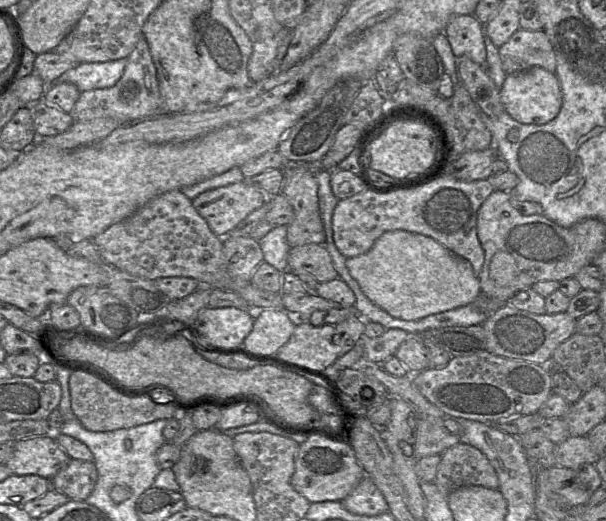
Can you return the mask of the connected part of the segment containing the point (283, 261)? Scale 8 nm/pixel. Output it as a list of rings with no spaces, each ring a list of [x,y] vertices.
[[[287,225],[275,226],[258,241],[264,261],[280,272],[288,271],[288,255],[291,249],[287,241]]]

